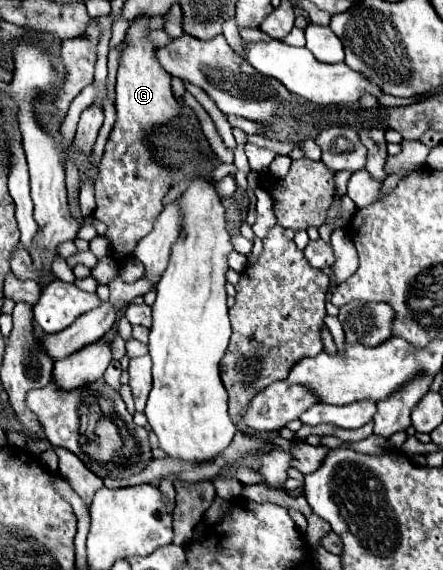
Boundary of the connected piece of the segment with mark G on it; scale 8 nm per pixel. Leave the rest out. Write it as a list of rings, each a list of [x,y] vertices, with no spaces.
[[[150,16],[134,18],[126,30],[126,42],[120,52],[120,68],[116,80],[116,110],[118,118],[106,142],[96,184],[94,216],[108,224],[106,238],[120,254],[130,254],[134,246],[152,230],[154,218],[162,212],[162,198],[170,188],[170,174],[162,170],[148,150],[148,132],[154,126],[166,124],[178,116],[178,102],[172,94],[170,72],[158,62],[156,46],[150,42]]]

